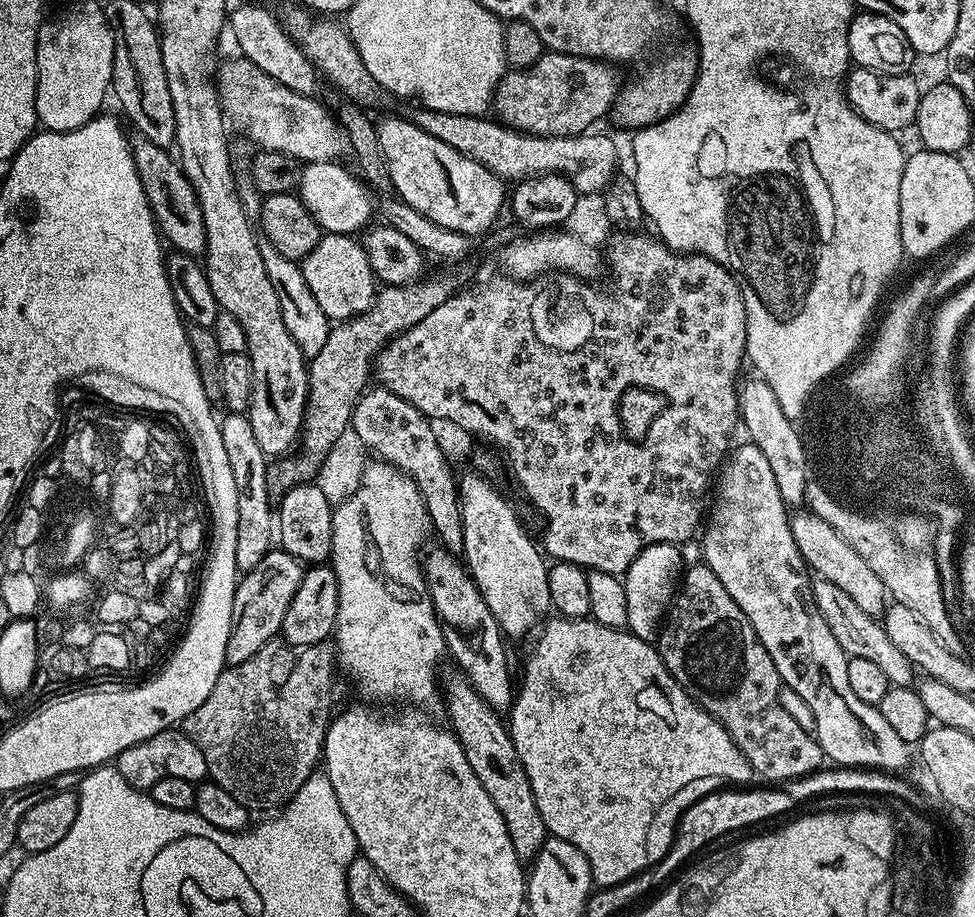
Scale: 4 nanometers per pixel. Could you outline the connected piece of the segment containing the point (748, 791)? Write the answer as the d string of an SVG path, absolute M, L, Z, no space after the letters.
M760 786L764 788L720 788L698 800L692 806L688 807L682 813L676 825L673 842L667 854L659 861L659 863L651 869L651 880L654 884L665 883L674 873L672 873L680 864L684 863L688 858L692 857L696 852L700 851L710 842L736 830L746 828L752 824L780 816L796 806L796 801L784 788L774 786Z

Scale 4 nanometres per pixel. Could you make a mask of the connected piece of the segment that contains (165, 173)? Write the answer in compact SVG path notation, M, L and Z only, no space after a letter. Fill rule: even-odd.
M132 134L128 137L128 145L132 148L134 166L138 170L138 178L142 182L142 190L146 190L146 198L150 202L152 216L160 235L177 252L185 252L187 256L203 257L206 246L206 222L202 222L202 206L198 202L198 194L194 186L180 169L173 153L162 146L154 146L154 142L145 136Z

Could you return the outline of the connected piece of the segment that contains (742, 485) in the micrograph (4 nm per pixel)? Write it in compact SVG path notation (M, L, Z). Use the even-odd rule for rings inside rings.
M743 442L725 455L719 469L718 479L714 484L716 501L711 501L710 515L702 532L703 563L718 577L718 582L726 586L726 594L738 602L742 614L754 626L754 634L766 646L774 666L778 670L783 687L794 690L814 714L816 741L820 744L821 753L828 756L833 765L855 766L864 769L880 769L883 772L900 774L908 764L910 744L898 738L893 727L887 722L879 707L862 702L850 686L846 674L849 657L839 646L837 639L830 632L826 619L819 613L818 606L812 598L812 586L809 577L804 577L806 565L794 542L789 505L784 503L774 482L774 473L766 463L762 450L750 442Z

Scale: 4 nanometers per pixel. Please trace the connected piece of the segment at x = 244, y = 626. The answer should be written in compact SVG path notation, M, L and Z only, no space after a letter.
M270 550L262 562L254 566L254 570L243 573L237 579L230 642L226 642L226 661L229 665L254 658L262 646L280 636L282 618L286 618L286 610L290 610L290 602L294 602L294 594L298 594L298 586L306 571L305 565L298 558L285 555L283 559L276 560L275 551Z

